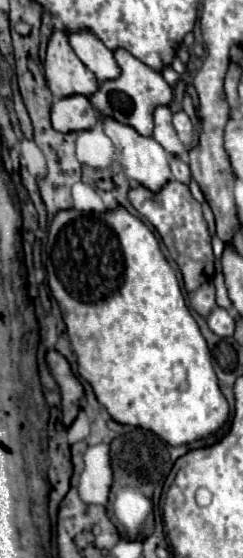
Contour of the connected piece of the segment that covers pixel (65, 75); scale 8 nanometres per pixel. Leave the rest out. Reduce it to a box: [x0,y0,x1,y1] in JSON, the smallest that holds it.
[44,30,98,98]

